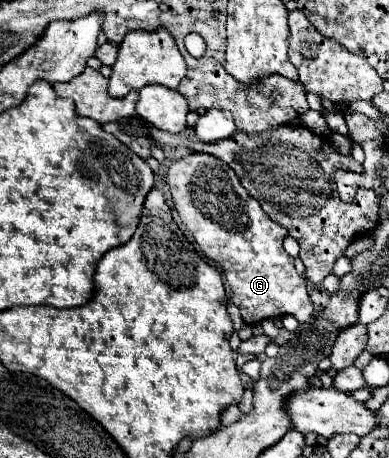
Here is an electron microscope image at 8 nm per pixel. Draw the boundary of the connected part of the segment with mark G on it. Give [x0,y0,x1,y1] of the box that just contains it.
[167,154,315,326]

